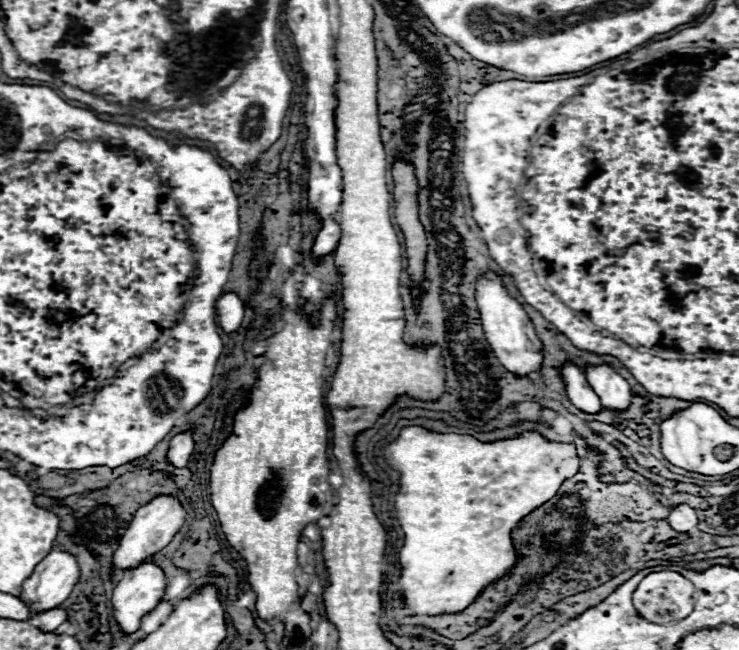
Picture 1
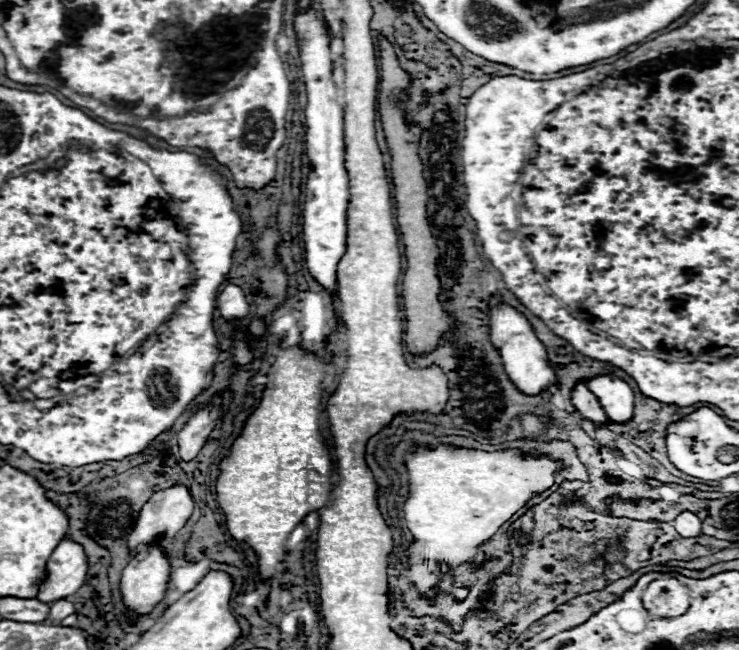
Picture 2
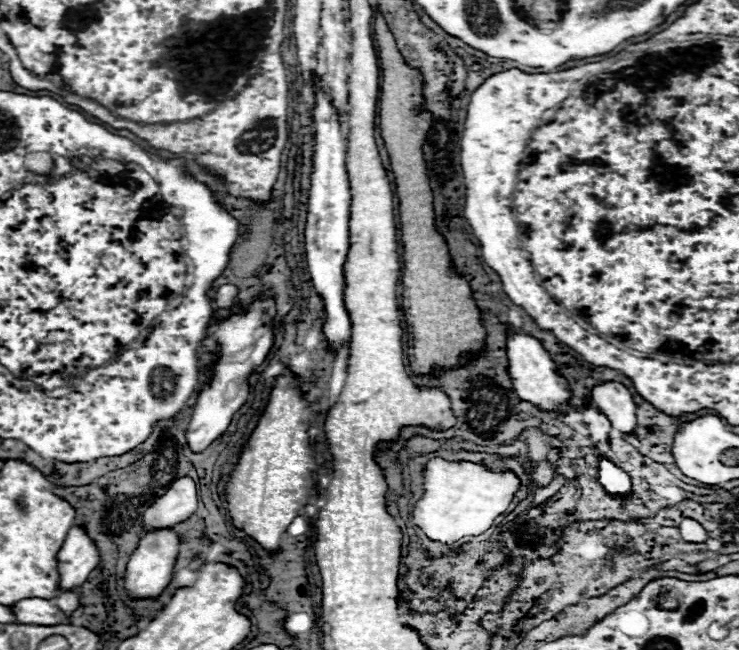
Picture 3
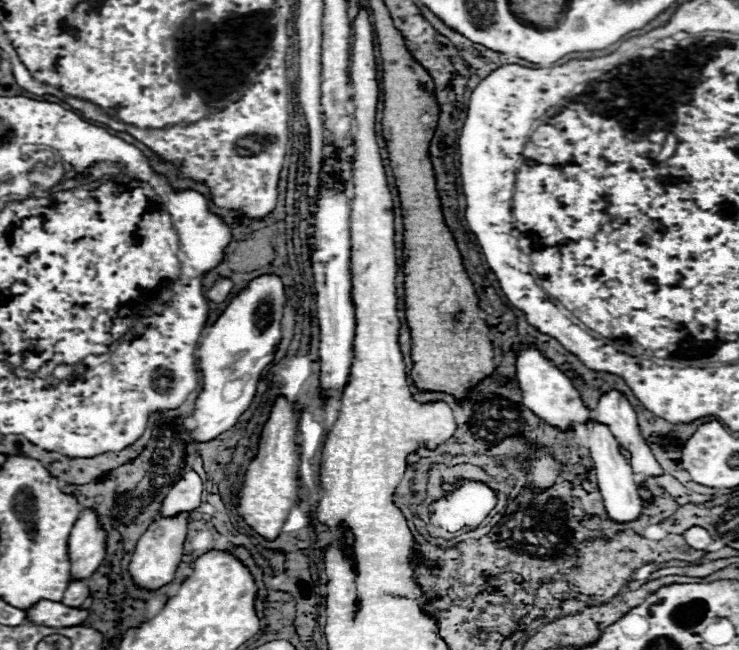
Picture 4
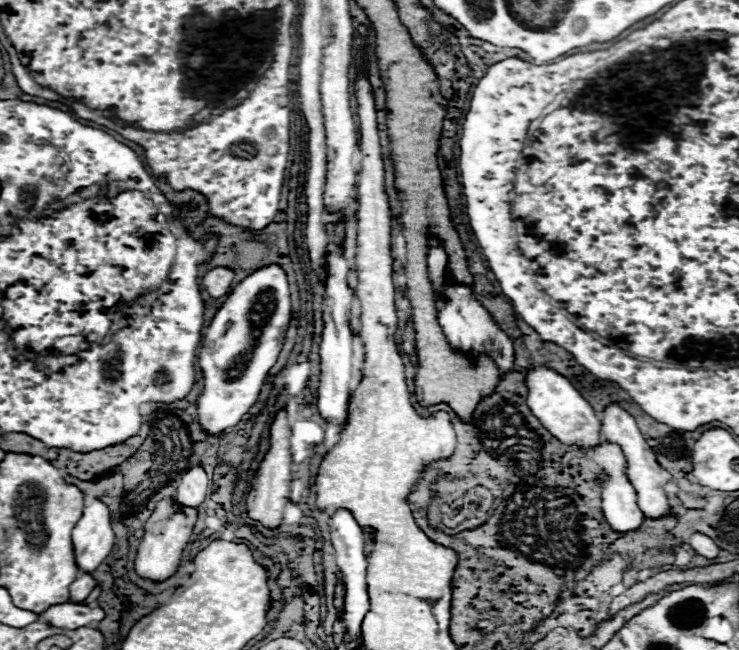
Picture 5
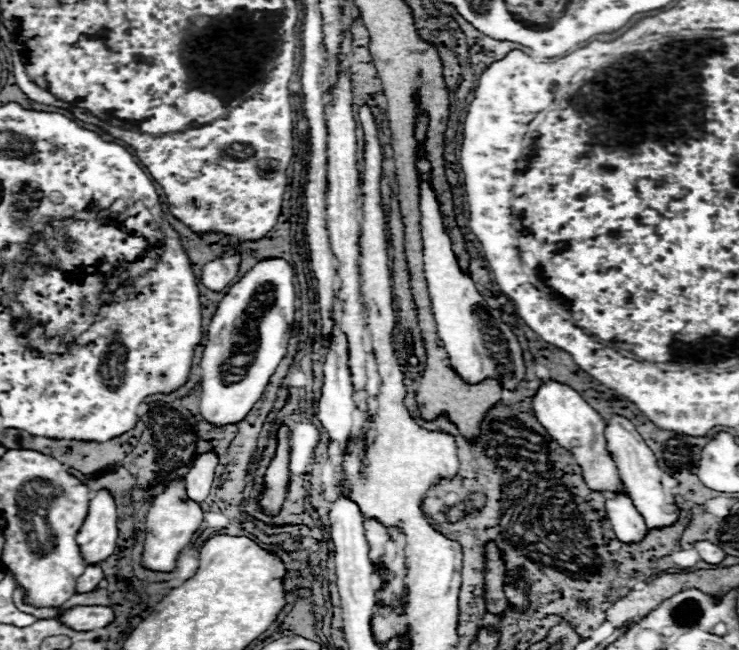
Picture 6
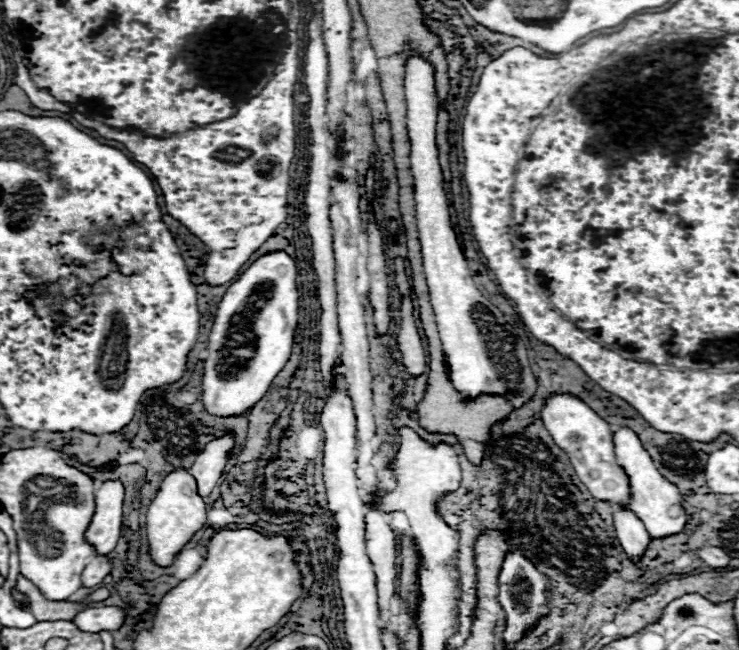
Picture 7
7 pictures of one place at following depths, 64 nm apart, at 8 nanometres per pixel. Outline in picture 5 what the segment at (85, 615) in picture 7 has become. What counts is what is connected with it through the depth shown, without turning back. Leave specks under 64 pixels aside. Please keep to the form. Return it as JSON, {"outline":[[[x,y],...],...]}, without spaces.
{"outline":[[[52,604],[48,610],[38,614],[40,620],[46,624],[58,624],[58,628],[82,628],[90,626],[92,622],[100,622],[104,618],[102,608],[90,608],[82,604]]]}

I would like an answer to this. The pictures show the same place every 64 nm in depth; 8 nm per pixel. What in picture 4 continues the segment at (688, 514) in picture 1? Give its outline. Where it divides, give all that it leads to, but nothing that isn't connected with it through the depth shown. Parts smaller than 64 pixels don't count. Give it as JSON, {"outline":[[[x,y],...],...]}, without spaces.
{"outline":[[[690,526],[682,536],[696,550],[708,550],[708,544],[712,540],[710,534],[704,528],[700,528],[700,526]]]}

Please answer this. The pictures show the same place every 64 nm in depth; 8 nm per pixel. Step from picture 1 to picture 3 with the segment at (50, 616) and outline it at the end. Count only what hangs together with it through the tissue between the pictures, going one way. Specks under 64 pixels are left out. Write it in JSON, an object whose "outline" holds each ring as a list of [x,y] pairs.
{"outline":[[[64,592],[54,600],[54,604],[58,604],[58,608],[62,608],[62,612],[74,612],[78,608],[78,596],[76,596],[76,592]]]}

